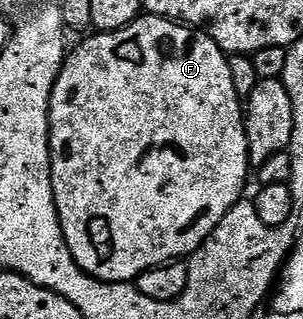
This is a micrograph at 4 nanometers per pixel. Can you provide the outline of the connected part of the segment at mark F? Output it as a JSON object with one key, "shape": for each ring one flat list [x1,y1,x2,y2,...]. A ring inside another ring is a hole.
{"shape":[[140,16,136,22,108,34,87,36,79,47,72,49,63,63,51,93,51,179,57,216,73,260,86,274,102,282,134,283,136,276,154,266,186,259,199,249,221,224,224,216,244,197,243,185,247,182,247,124,245,106,233,88,233,72,229,72,229,58,209,35,198,29,171,22,168,18]]}

